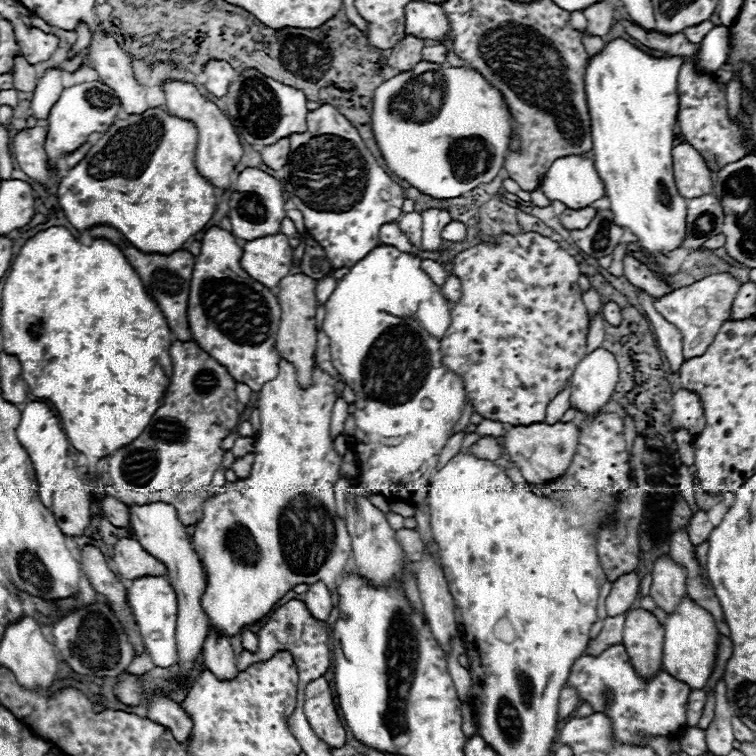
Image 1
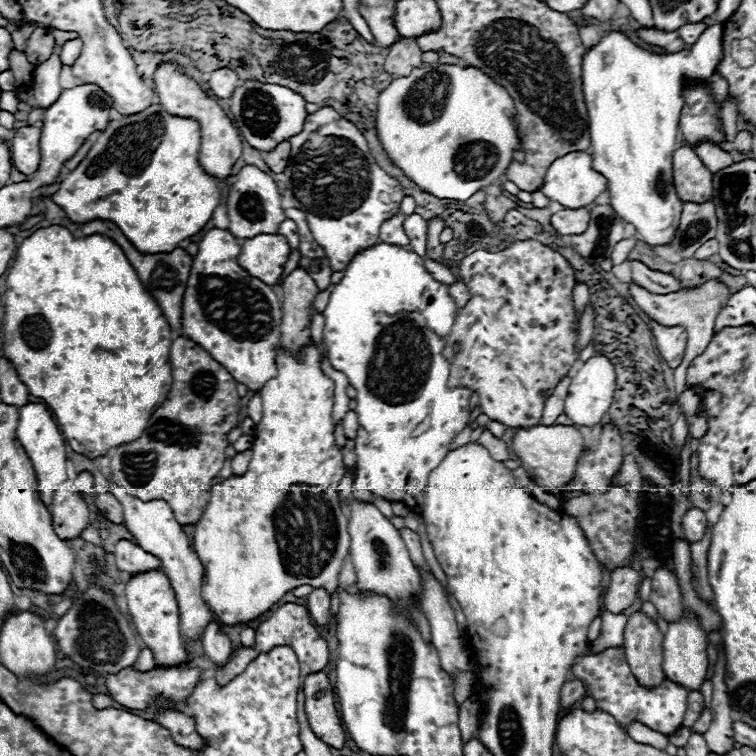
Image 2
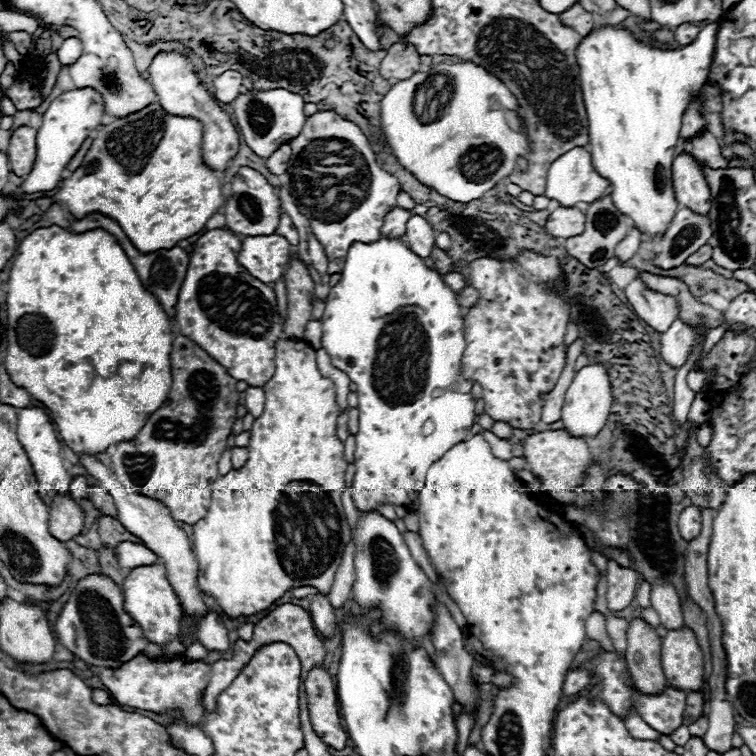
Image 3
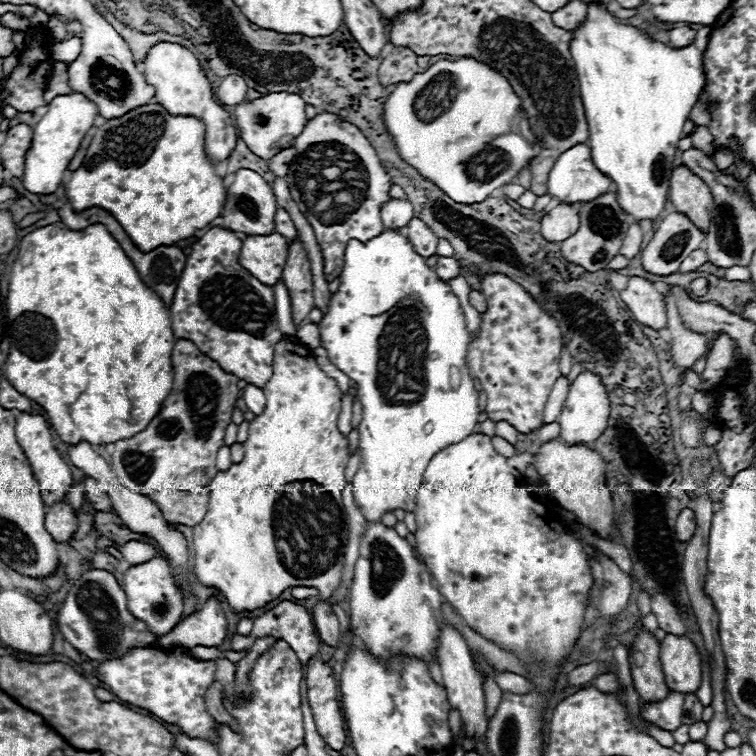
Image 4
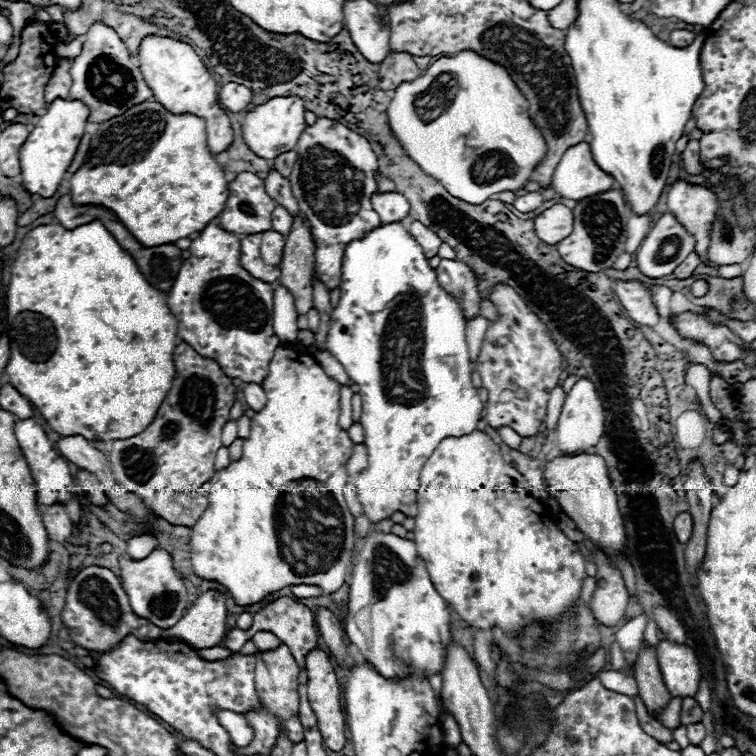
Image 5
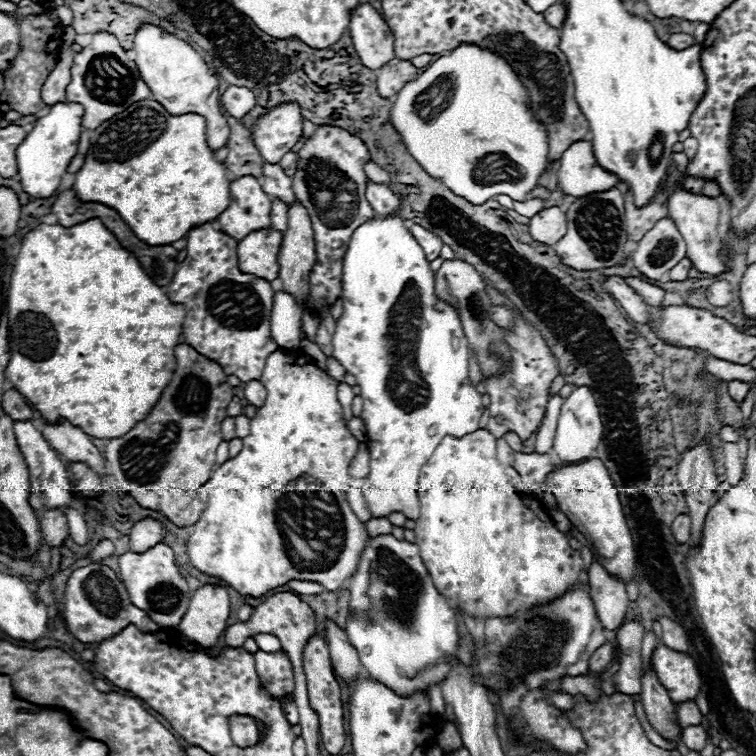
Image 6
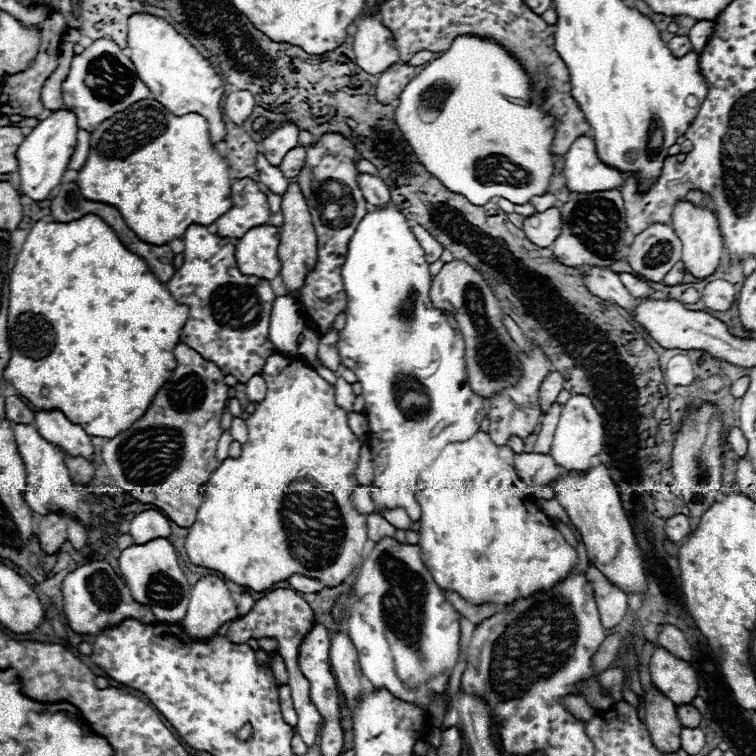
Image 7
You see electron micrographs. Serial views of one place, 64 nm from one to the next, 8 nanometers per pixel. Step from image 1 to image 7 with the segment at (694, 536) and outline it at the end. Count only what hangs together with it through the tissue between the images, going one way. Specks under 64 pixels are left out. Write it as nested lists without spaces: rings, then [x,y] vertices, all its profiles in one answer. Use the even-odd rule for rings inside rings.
[[[676,514],[666,522],[666,536],[672,542],[682,542],[690,534],[690,518],[684,514]]]

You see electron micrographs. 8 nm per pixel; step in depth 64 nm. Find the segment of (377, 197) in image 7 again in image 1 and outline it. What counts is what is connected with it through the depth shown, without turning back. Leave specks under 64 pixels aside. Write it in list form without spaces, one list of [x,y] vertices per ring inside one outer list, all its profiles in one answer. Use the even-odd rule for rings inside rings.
[[[392,222],[392,224],[384,224],[380,228],[380,242],[386,244],[386,246],[394,246],[398,248],[400,252],[414,252],[414,246],[410,244],[410,240],[400,232],[398,228],[398,222]]]

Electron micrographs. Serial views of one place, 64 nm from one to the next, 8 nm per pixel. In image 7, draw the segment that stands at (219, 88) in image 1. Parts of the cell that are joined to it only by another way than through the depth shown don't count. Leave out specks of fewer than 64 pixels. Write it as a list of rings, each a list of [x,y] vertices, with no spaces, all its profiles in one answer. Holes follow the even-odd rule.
[[[238,90],[238,92],[226,94],[224,112],[238,126],[252,114],[252,110],[254,110],[254,96],[248,90]]]

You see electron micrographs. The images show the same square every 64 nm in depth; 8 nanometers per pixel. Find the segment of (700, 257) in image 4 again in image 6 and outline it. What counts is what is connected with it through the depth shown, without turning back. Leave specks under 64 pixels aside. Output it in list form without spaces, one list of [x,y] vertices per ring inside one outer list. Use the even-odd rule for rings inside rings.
[[[684,258],[684,260],[680,260],[668,274],[666,274],[666,278],[664,280],[672,280],[672,282],[680,282],[680,280],[686,280],[688,278],[688,272],[690,272],[690,268],[692,268],[692,262],[688,260],[688,258]]]

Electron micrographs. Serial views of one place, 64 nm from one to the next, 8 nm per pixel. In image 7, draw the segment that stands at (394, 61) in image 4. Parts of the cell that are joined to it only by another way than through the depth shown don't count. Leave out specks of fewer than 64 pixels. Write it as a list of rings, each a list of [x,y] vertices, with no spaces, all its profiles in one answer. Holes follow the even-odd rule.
[[[404,62],[384,70],[384,74],[378,76],[378,84],[376,84],[376,98],[378,98],[378,102],[392,104],[400,96],[402,88],[412,78],[416,78],[416,74],[418,74],[418,68],[416,66],[408,66]]]

